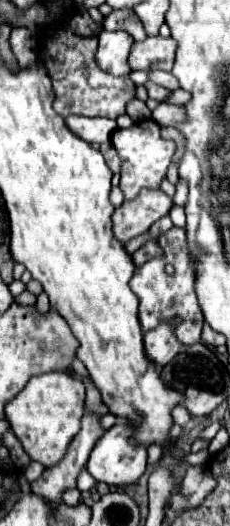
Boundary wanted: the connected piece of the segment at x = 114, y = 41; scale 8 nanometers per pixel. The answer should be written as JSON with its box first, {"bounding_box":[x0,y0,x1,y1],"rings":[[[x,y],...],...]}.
{"bounding_box":[96,31,134,77],"rings":[[[102,31],[98,35],[98,51],[96,51],[96,61],[98,67],[110,75],[122,77],[130,73],[128,67],[128,53],[130,53],[130,45],[134,43],[134,39],[128,33],[122,31]]]}

